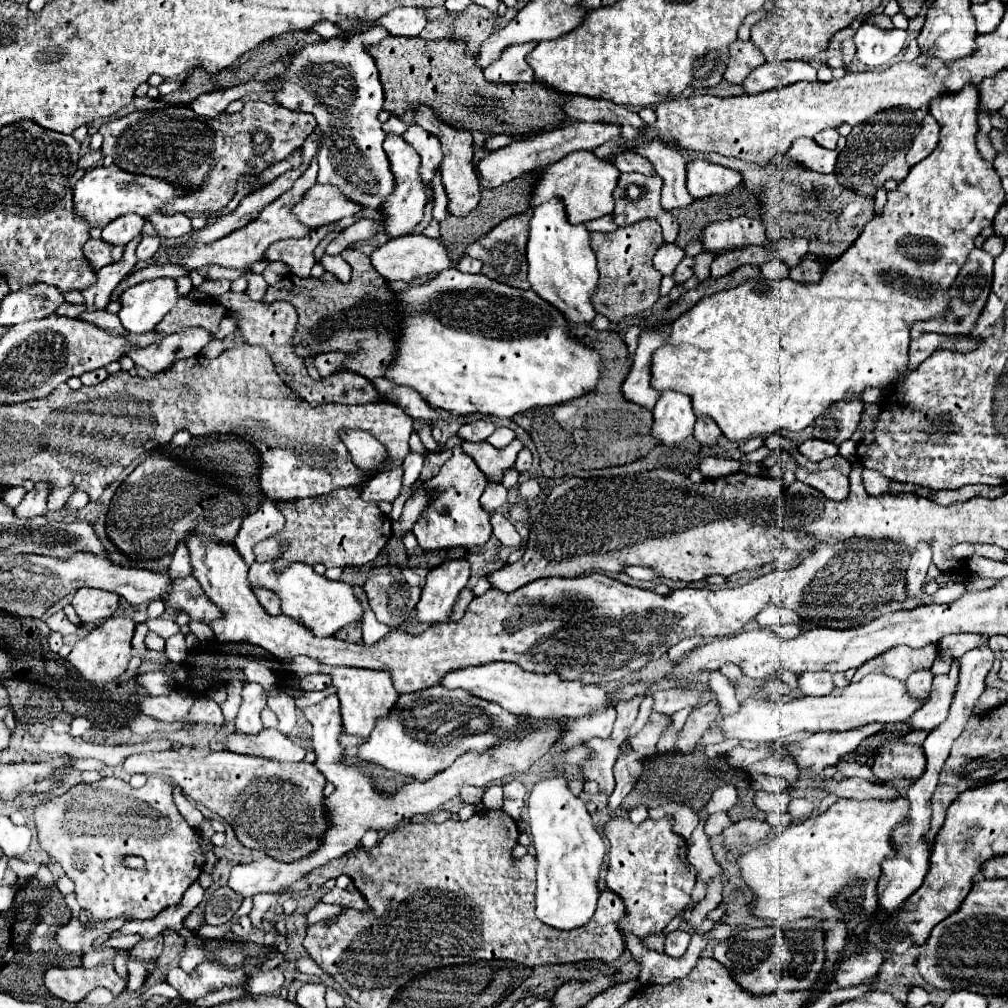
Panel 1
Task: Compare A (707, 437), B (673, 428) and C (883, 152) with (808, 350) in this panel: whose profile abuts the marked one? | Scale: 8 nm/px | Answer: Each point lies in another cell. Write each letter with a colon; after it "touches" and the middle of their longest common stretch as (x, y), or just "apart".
A: touches (713, 420)
B: touches (687, 394)
C: touches (907, 174)

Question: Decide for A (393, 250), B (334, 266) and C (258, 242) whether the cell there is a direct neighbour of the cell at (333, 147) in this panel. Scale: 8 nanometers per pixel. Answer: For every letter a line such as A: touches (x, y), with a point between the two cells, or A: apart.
A: apart
B: apart
C: touches (318, 168)

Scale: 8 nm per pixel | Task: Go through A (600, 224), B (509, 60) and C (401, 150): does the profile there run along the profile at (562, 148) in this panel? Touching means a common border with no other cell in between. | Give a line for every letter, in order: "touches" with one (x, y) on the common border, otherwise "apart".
A: apart
B: apart
C: apart

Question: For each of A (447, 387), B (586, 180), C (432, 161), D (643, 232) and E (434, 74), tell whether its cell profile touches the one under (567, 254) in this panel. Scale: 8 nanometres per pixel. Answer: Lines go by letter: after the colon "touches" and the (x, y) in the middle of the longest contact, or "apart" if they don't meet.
A: touches (551, 304)
B: touches (565, 209)
C: apart
D: touches (597, 270)
E: apart

